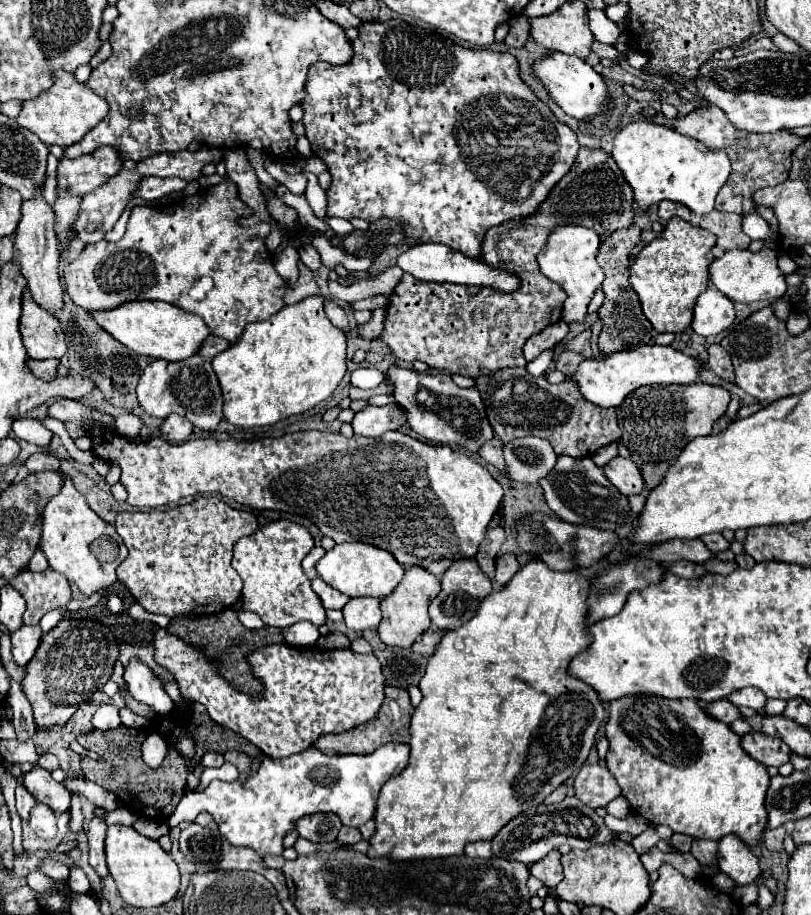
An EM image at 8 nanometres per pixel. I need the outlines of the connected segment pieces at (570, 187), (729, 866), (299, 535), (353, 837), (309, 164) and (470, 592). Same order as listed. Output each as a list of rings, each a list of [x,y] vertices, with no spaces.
[[[580,147],[580,153],[570,167],[570,171],[554,185],[550,191],[550,197],[546,197],[536,213],[532,213],[526,219],[520,221],[506,221],[498,227],[492,227],[482,241],[482,255],[480,261],[486,265],[508,265],[510,273],[520,279],[520,287],[512,293],[502,293],[492,287],[474,287],[474,285],[454,285],[454,283],[422,283],[410,273],[404,273],[400,283],[390,295],[390,305],[386,307],[386,319],[384,319],[384,331],[382,341],[392,349],[392,355],[396,355],[402,361],[424,361],[434,369],[440,369],[448,375],[458,373],[466,377],[478,377],[478,373],[492,373],[496,369],[504,367],[526,367],[526,359],[522,355],[522,347],[528,337],[542,331],[548,323],[560,319],[562,303],[566,299],[566,293],[548,277],[544,277],[538,269],[536,255],[546,245],[548,235],[560,227],[560,225],[582,225],[588,229],[594,229],[600,237],[612,235],[618,229],[626,229],[634,223],[634,193],[630,185],[626,183],[622,171],[618,169],[616,161],[610,153],[604,149],[590,149]]]
[[[726,835],[718,841],[718,865],[738,885],[746,885],[746,883],[756,881],[762,871],[760,859],[736,835]]]
[[[274,521],[260,527],[258,533],[242,537],[234,543],[232,567],[244,581],[242,609],[262,617],[270,627],[290,627],[296,621],[310,621],[316,627],[326,623],[326,609],[310,587],[310,579],[304,575],[300,561],[314,547],[310,531],[292,521]]]
[[[342,827],[340,829],[340,835],[338,835],[340,843],[344,843],[344,845],[356,845],[360,839],[362,839],[362,835],[360,835],[358,829],[354,829],[354,827]]]
[[[310,155],[310,157],[306,159],[306,165],[304,165],[304,171],[312,171],[312,173],[320,175],[320,173],[328,171],[328,167],[324,165],[324,161],[322,161],[320,157],[316,157],[316,155]]]
[[[476,559],[454,561],[454,565],[450,565],[450,569],[446,569],[446,573],[442,577],[442,591],[438,593],[438,597],[428,607],[432,625],[436,625],[440,629],[460,627],[466,621],[466,617],[470,617],[478,609],[480,601],[490,593],[492,593],[492,581],[488,579],[488,575],[484,575],[480,571]]]

